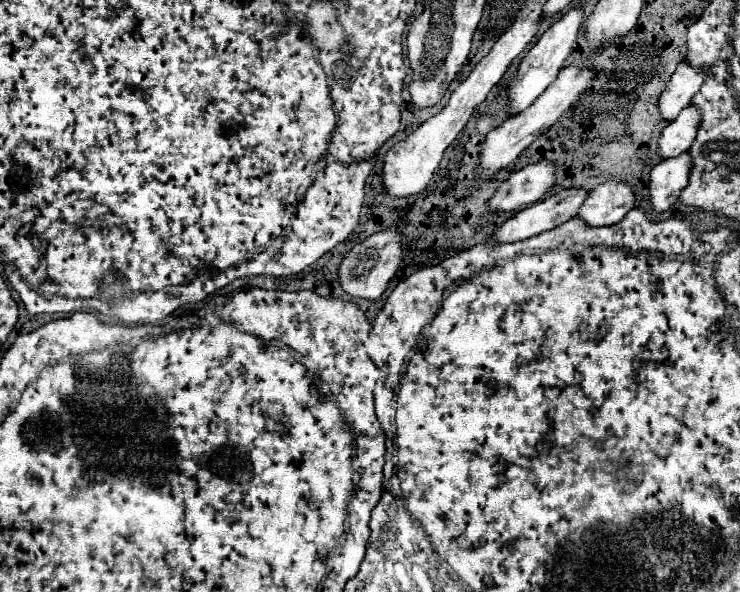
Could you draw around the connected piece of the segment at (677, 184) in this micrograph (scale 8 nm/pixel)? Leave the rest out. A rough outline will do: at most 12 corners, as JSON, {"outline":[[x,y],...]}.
{"outline":[[689,152],[659,162],[649,178],[651,202],[663,212],[689,182]]}

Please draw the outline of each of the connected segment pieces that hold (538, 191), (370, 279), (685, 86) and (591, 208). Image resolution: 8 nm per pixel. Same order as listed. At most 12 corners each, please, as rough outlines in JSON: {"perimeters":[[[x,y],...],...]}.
{"perimeters":[[[557,164],[513,172],[489,200],[491,212],[523,210],[549,196]],[[383,228],[339,268],[349,296],[379,298],[401,264],[401,232]],[[687,60],[677,64],[659,98],[665,120],[675,120],[707,80]],[[623,180],[599,184],[577,214],[589,226],[611,226],[637,204]]]}

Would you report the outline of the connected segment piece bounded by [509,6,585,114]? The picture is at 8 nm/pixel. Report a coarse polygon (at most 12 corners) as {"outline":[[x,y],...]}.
{"outline":[[573,6],[527,52],[511,82],[509,114],[557,80],[585,22]]}

